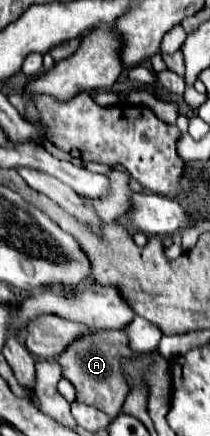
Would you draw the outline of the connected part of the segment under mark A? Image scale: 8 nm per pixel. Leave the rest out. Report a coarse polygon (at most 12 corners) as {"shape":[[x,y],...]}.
{"shape":[[103,330],[57,358],[77,400],[113,418],[129,392],[127,338]]}

